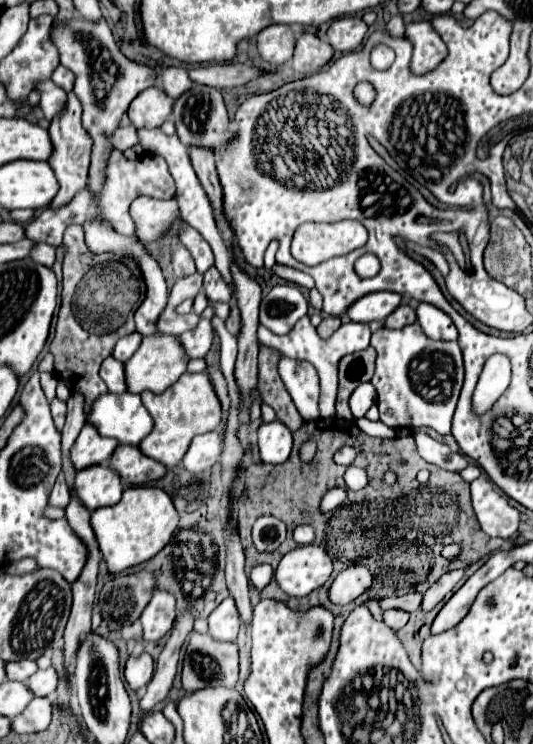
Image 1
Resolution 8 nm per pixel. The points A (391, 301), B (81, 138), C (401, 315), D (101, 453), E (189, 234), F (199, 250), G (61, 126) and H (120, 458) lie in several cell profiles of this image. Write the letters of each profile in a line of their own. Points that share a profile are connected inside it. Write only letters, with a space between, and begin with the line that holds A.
A
B G
C
D
E F
H

